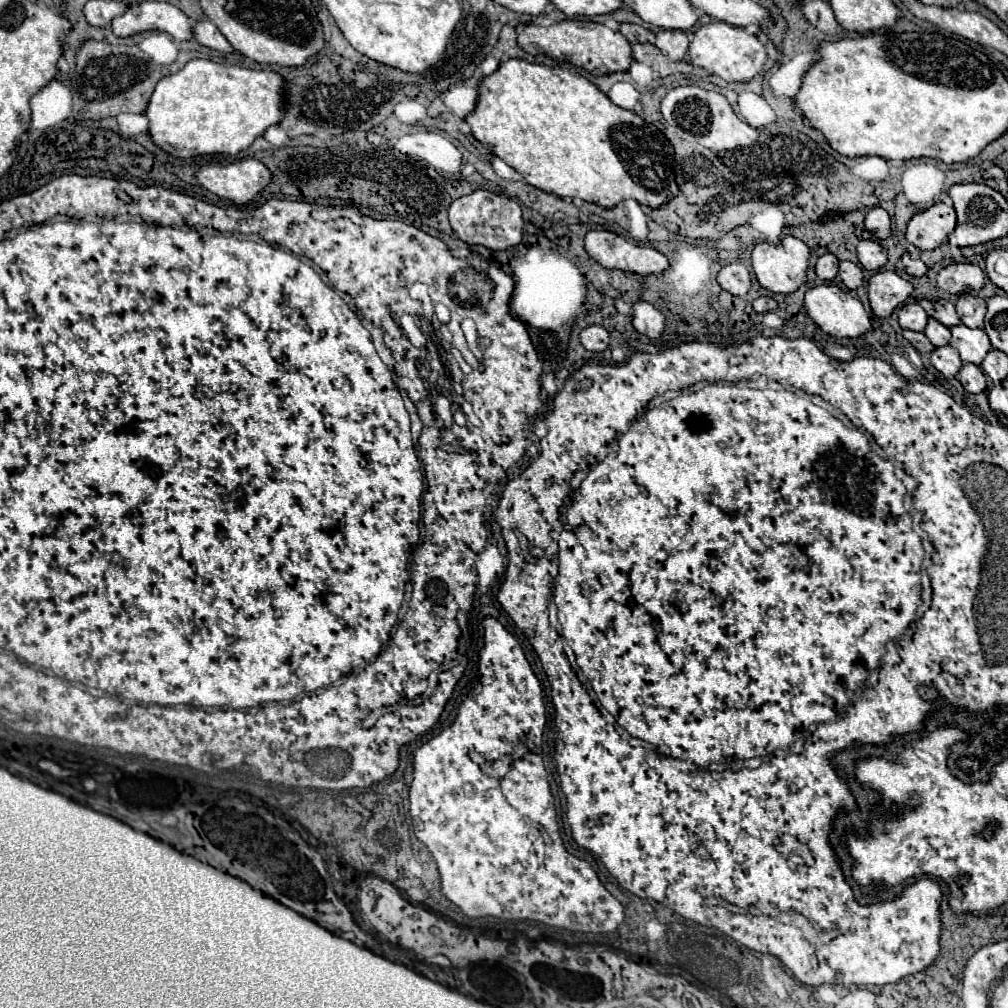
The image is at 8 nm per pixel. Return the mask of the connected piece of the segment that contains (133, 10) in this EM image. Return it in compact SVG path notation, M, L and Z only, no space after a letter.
M143 1L129 5L127 11L111 21L111 31L117 37L129 37L143 31L165 31L177 41L191 39L189 17L171 3L165 1Z

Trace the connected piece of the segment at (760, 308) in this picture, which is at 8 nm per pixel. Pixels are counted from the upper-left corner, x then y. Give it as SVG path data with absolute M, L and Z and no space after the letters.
M759 297L759 299L753 301L753 309L757 313L767 313L767 311L777 309L777 301L773 297Z

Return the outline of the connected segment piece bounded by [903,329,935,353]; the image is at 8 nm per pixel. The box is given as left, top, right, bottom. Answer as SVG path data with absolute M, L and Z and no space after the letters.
M905 329L903 331L903 337L919 351L919 353L931 353L935 347L931 345L931 341L925 337L925 333L917 333L917 331L909 331Z

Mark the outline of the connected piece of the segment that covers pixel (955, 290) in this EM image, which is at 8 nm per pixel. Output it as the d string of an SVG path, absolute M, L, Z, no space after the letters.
M951 263L937 273L939 289L951 295L979 291L983 283L985 283L985 273L973 263Z

